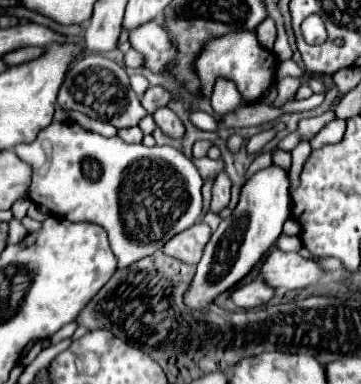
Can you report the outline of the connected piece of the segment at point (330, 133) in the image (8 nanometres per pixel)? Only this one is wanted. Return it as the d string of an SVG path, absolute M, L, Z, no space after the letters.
M335 120L335 122L329 122L313 140L311 140L311 148L317 150L317 148L323 148L327 144L337 144L343 140L343 134L345 134L345 120Z

